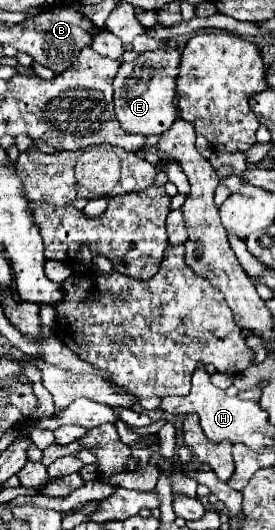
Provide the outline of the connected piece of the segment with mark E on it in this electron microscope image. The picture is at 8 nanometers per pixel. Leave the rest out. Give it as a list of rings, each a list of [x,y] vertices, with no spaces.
[[[169,40],[165,50],[151,50],[137,54],[133,62],[123,62],[113,82],[115,88],[115,114],[121,128],[133,134],[163,134],[177,120],[177,70],[181,62],[179,44]]]

